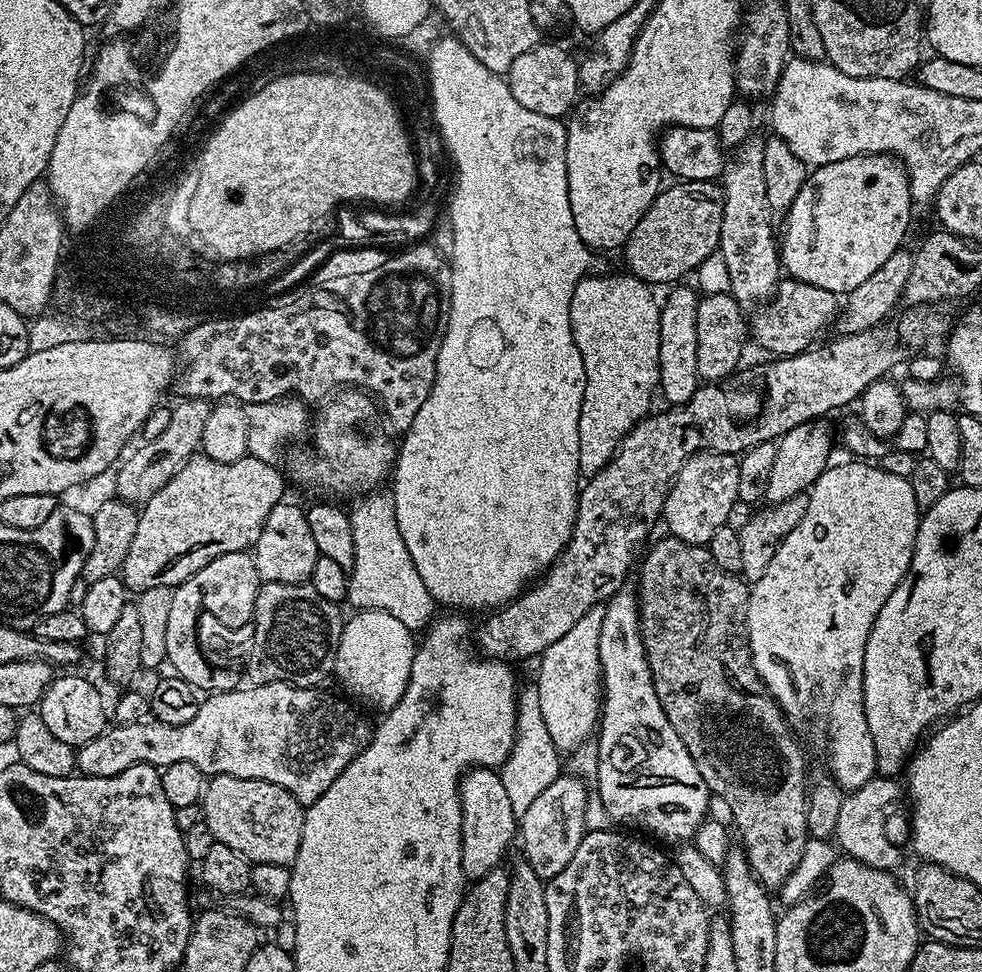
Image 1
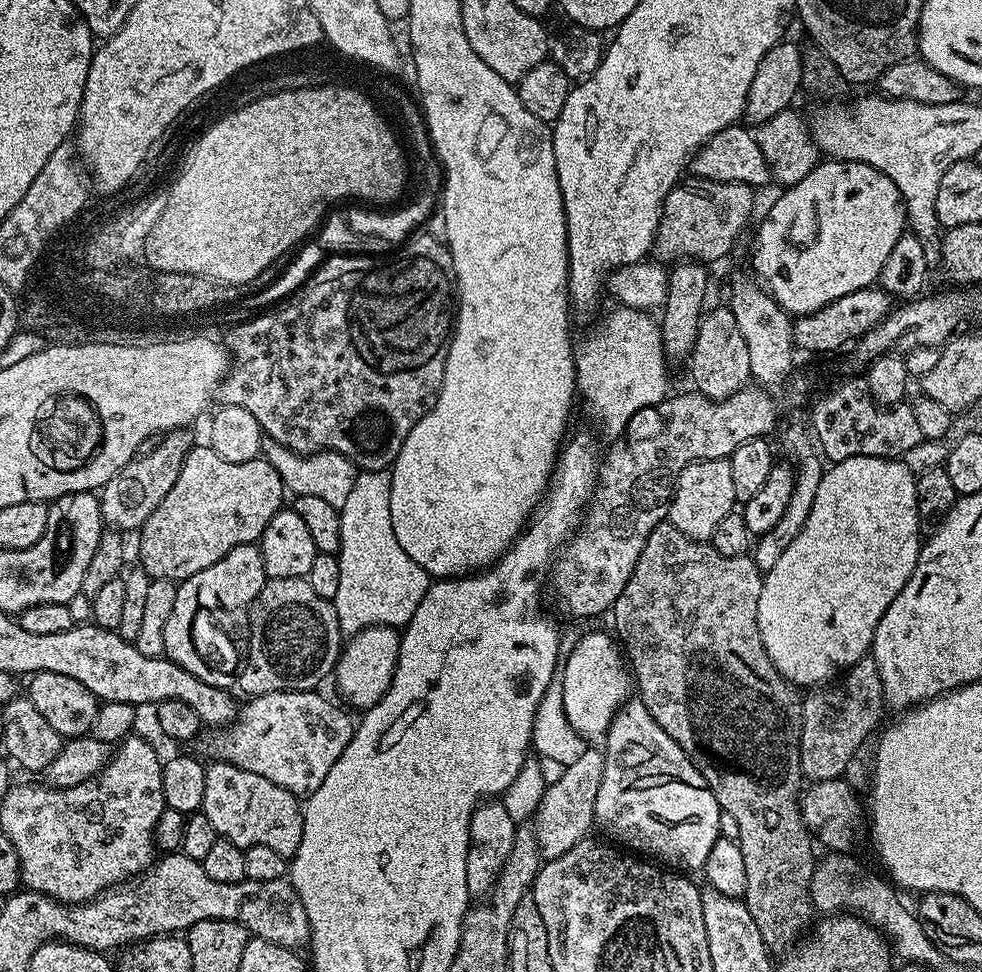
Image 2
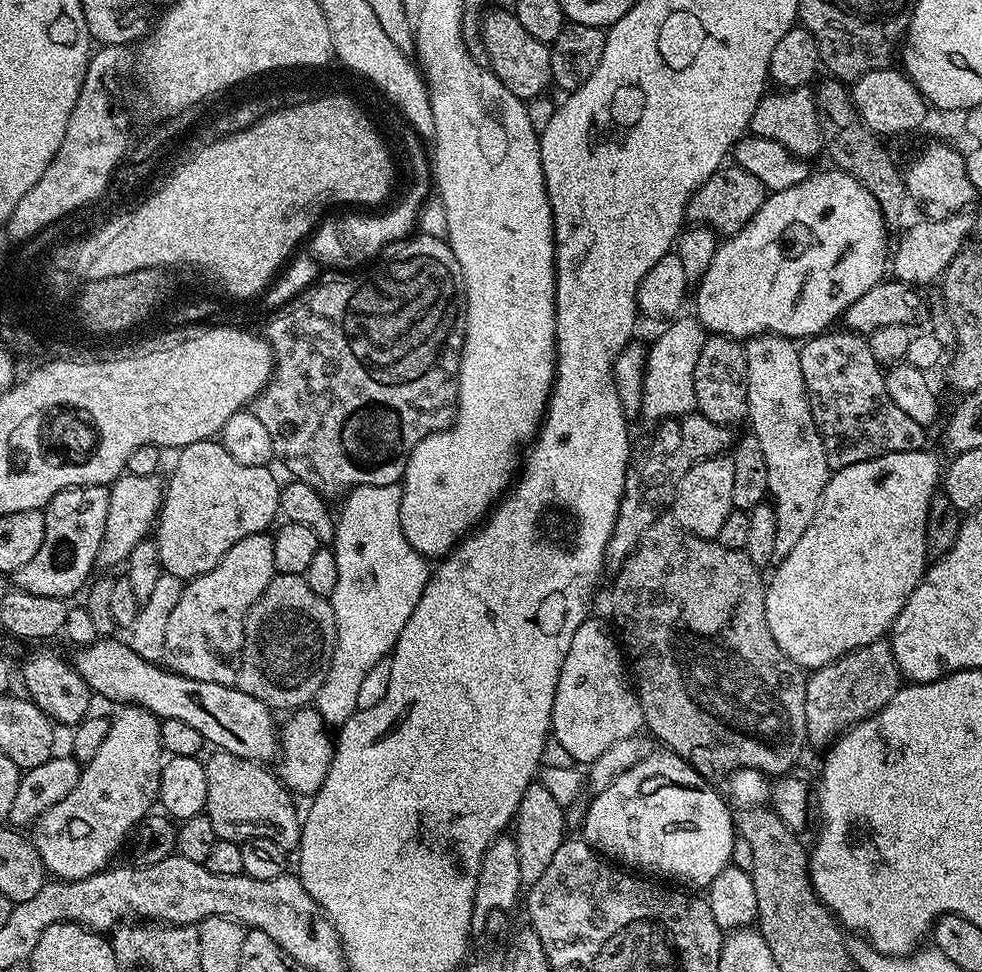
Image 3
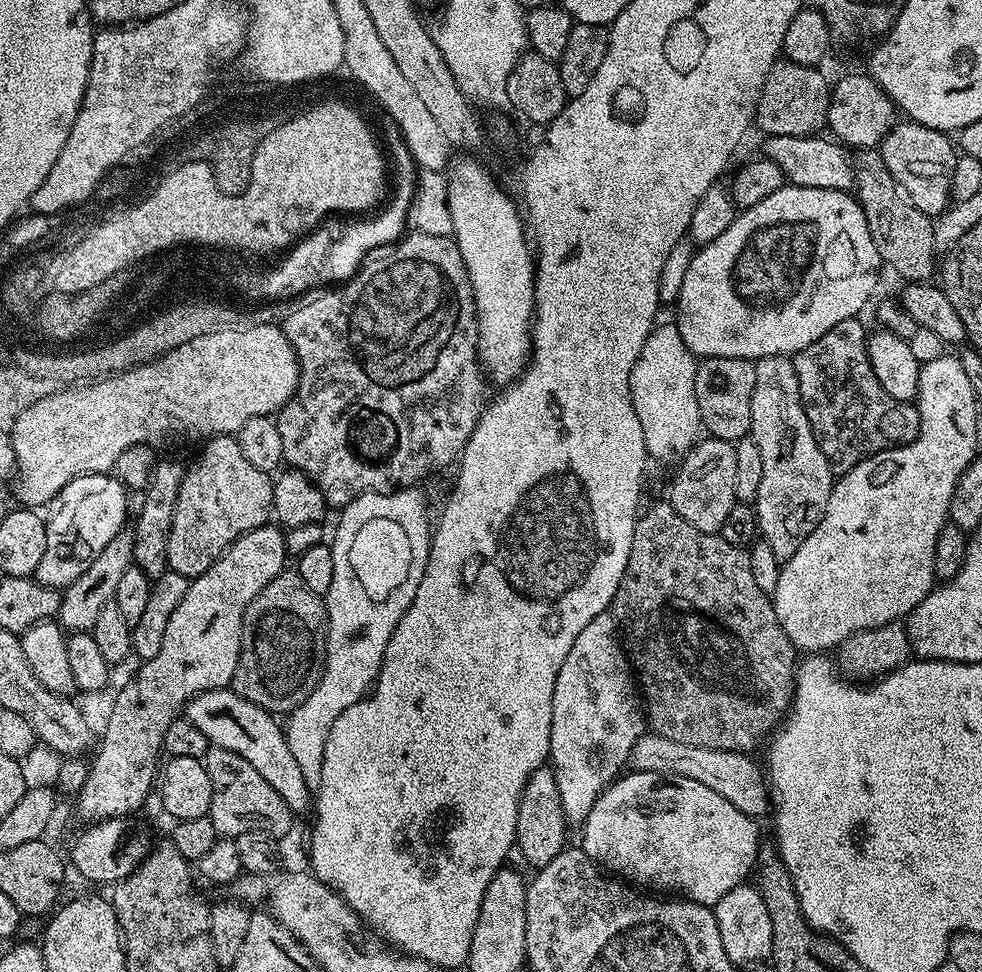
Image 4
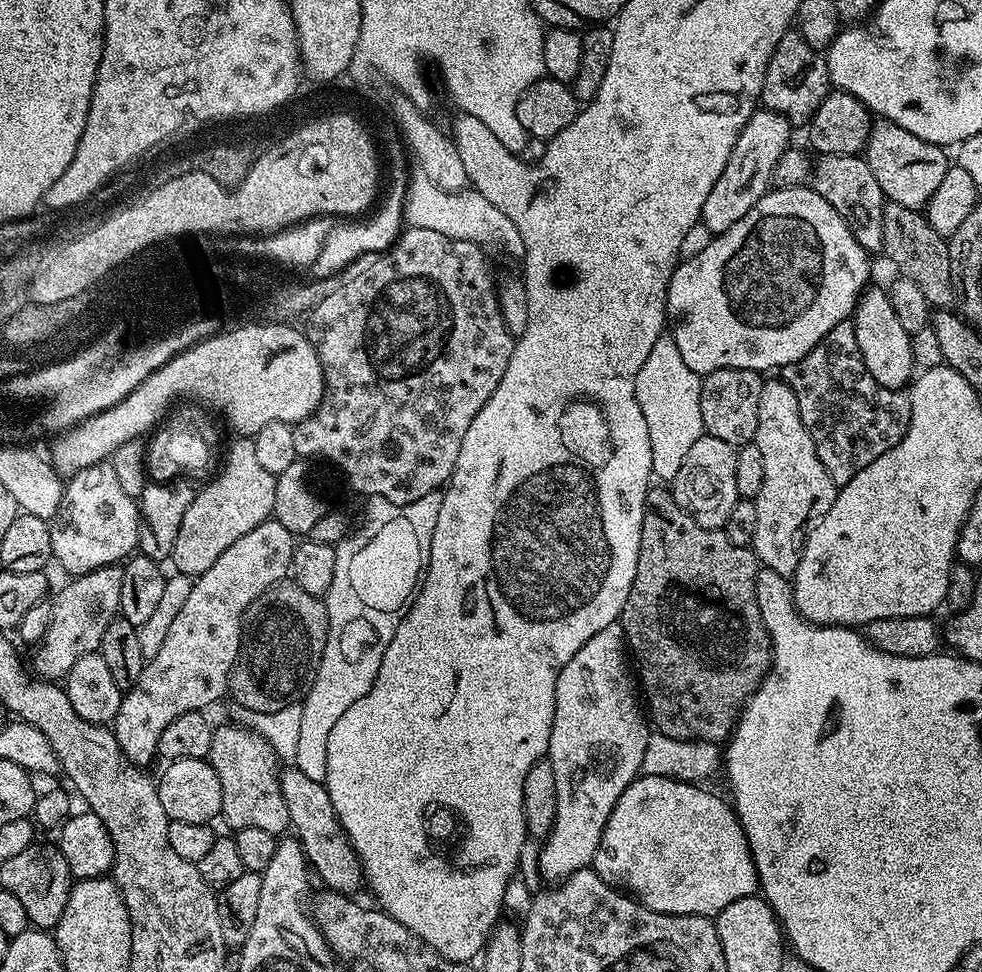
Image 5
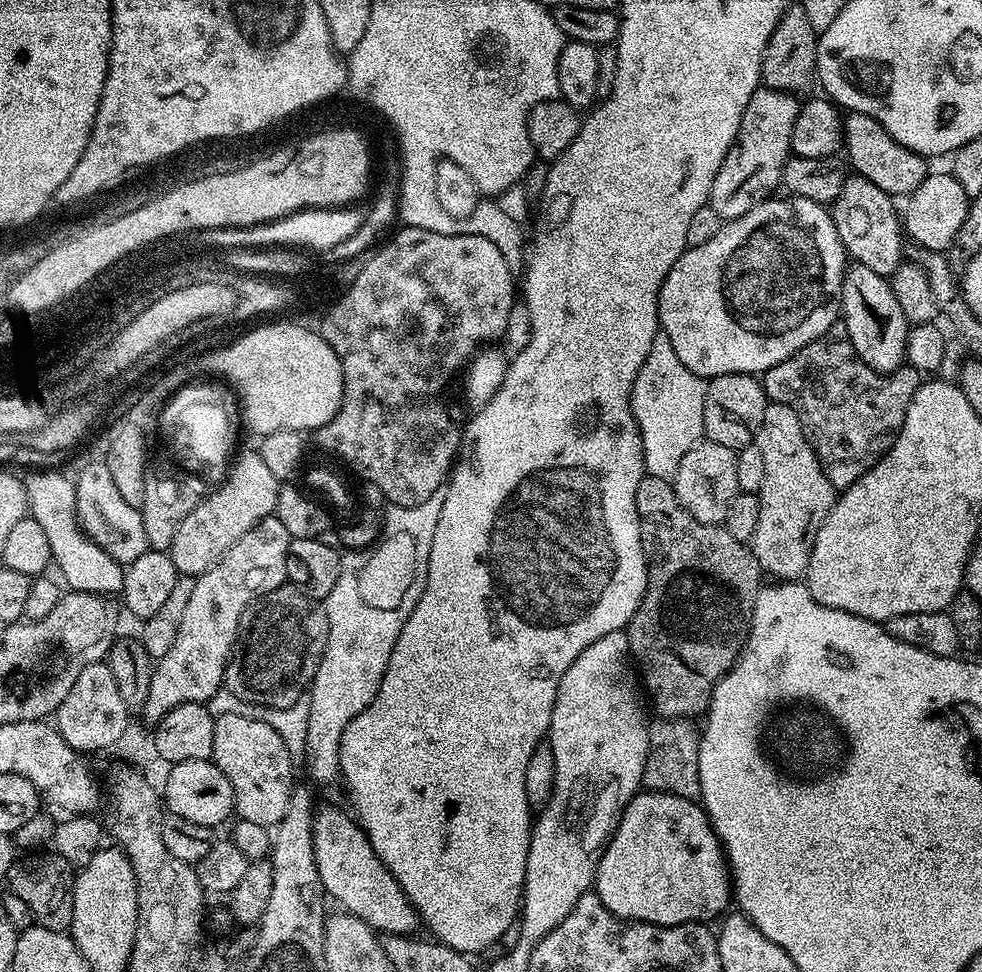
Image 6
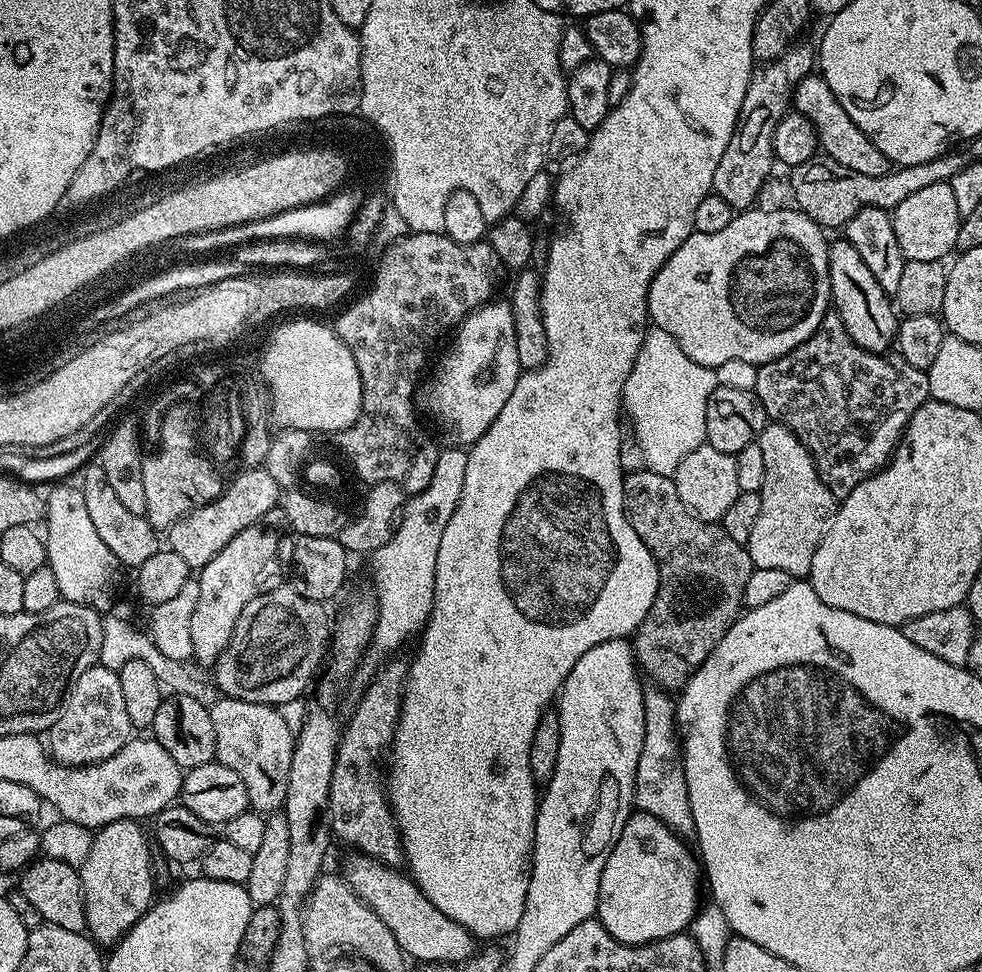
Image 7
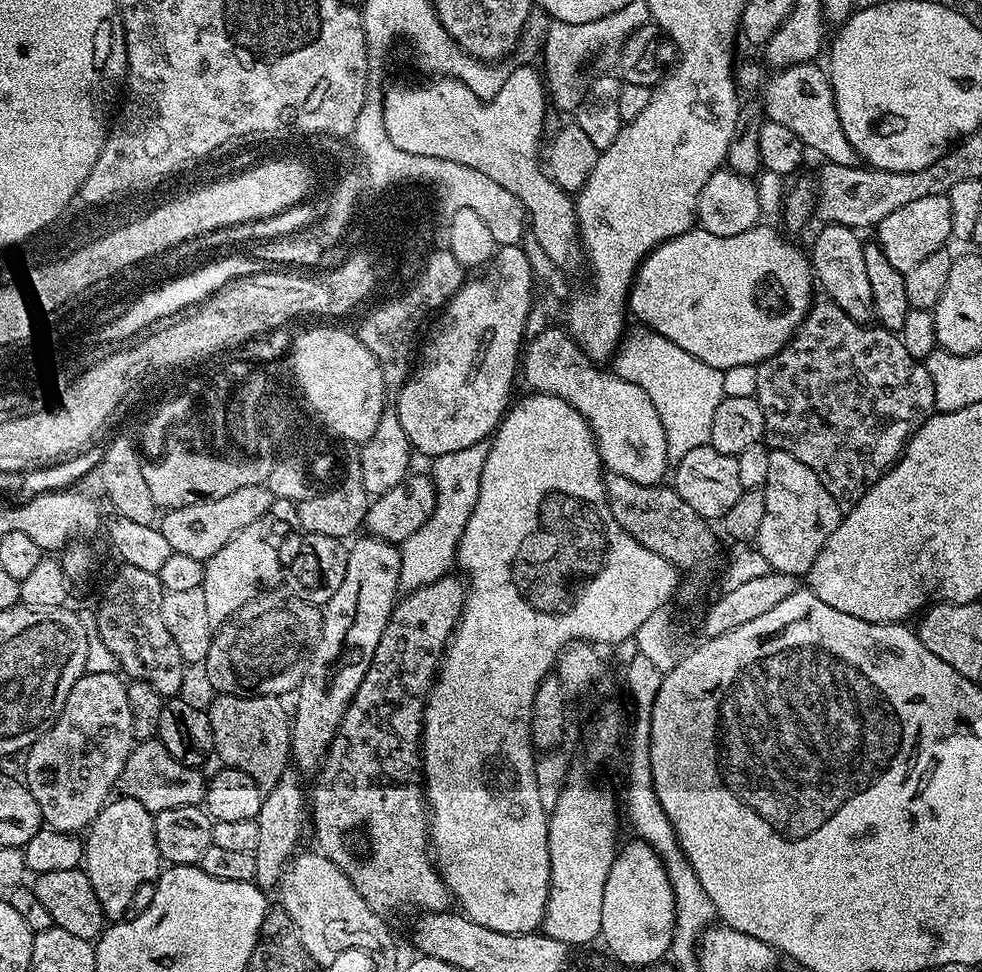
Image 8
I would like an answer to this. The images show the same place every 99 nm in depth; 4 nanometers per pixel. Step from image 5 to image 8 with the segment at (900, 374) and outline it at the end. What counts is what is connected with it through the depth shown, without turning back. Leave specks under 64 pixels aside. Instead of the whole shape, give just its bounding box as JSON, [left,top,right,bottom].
[810,224,876,325]

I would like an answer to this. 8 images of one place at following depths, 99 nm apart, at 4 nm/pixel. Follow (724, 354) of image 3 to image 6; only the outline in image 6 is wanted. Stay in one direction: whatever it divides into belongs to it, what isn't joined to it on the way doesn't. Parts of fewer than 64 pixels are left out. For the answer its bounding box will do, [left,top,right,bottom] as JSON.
[702,372,769,450]

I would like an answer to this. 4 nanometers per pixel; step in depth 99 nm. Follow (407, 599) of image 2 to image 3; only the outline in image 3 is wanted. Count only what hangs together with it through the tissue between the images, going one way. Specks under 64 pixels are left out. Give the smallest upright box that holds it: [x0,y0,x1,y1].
[314,484,429,726]

